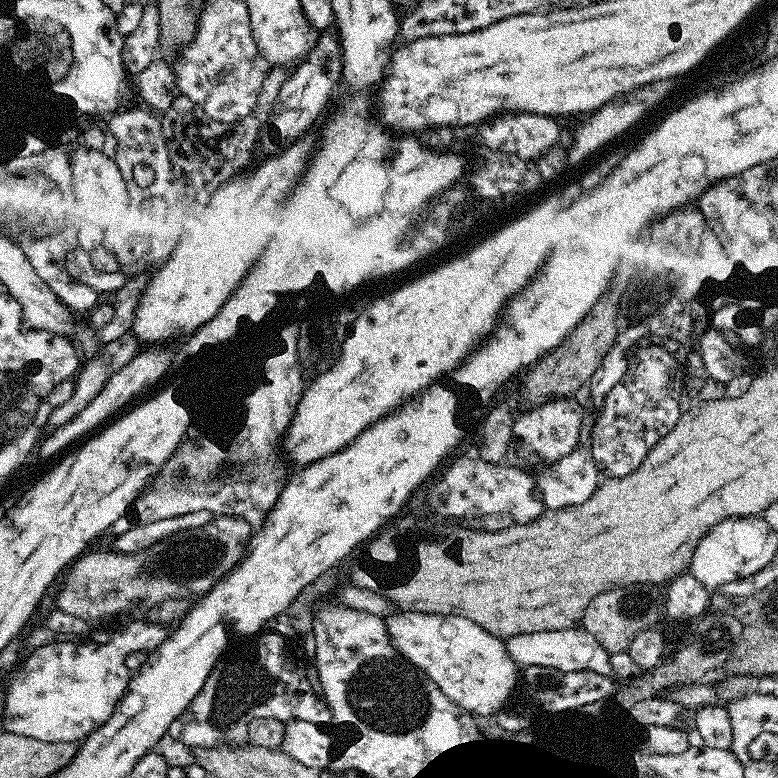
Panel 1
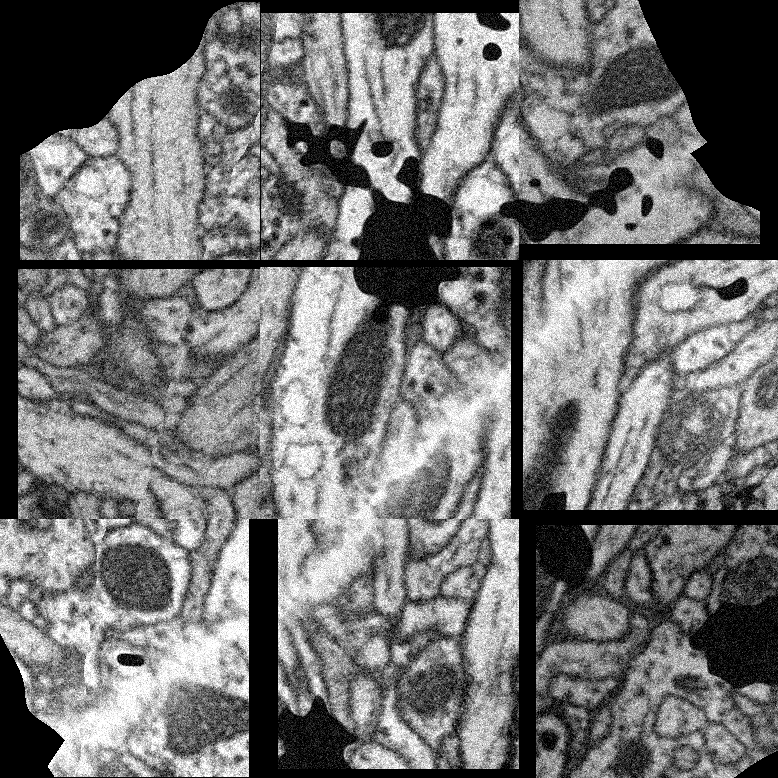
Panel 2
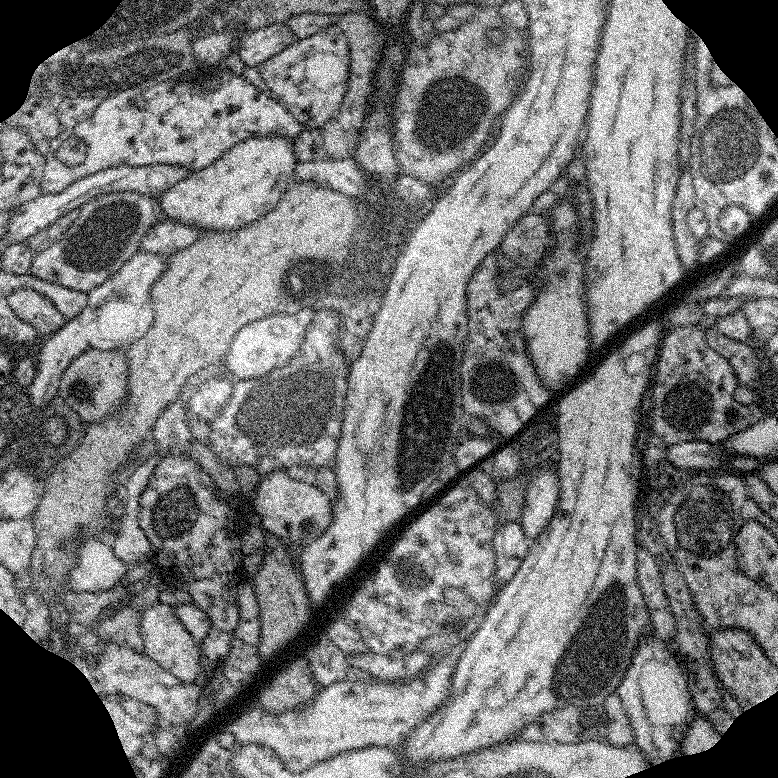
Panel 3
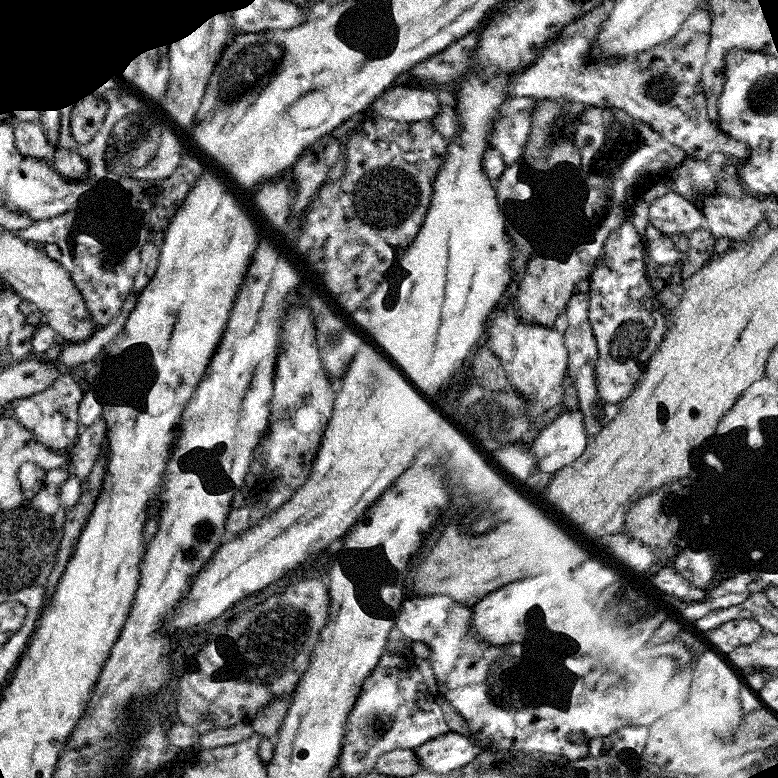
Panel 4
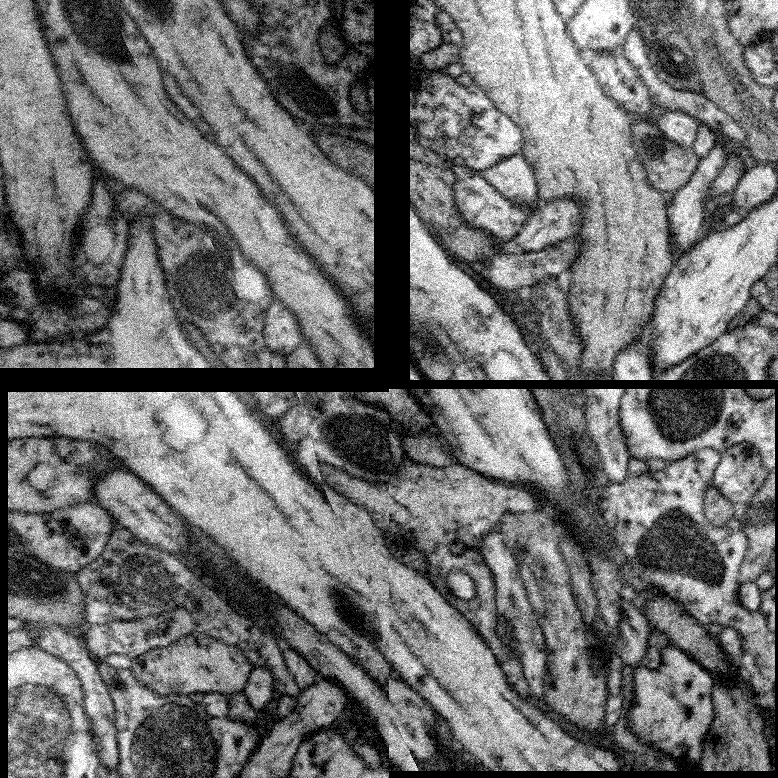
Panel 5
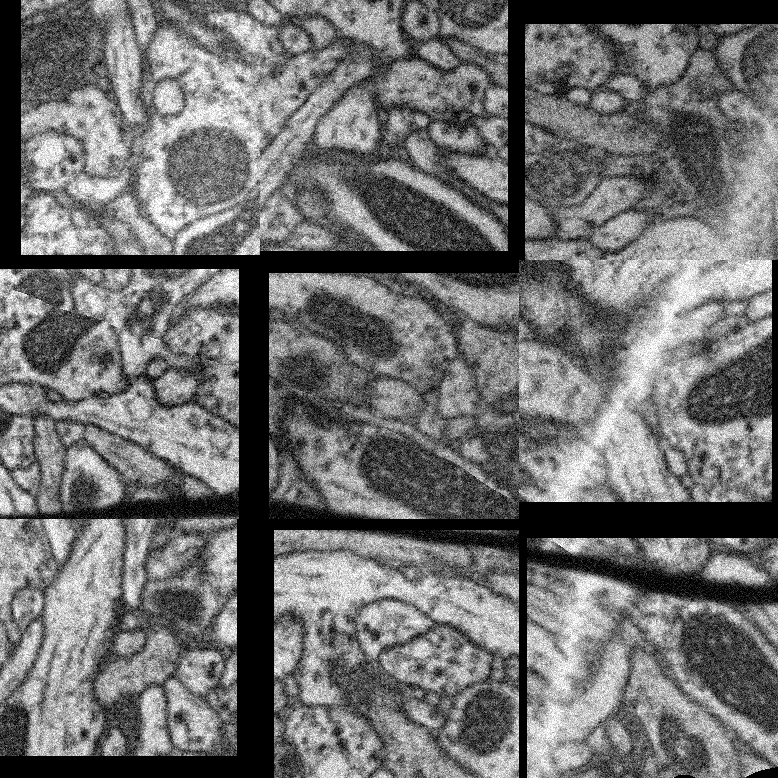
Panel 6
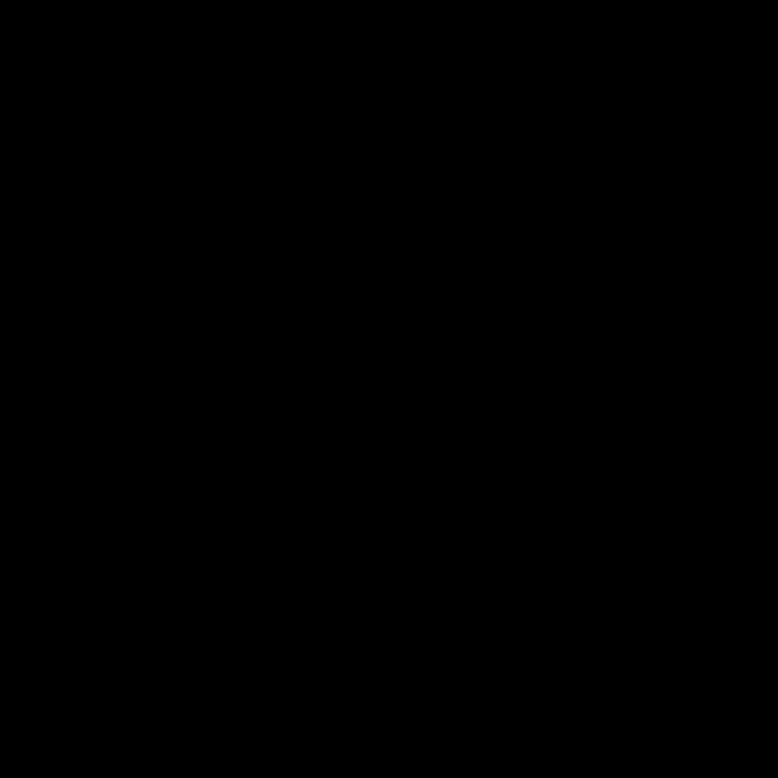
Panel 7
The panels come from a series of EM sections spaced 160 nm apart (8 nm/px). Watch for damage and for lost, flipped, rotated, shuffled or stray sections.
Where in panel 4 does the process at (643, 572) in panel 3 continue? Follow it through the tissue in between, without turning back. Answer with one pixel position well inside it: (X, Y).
(153, 56)

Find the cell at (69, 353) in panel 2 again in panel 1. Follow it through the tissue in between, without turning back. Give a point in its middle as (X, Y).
(614, 619)

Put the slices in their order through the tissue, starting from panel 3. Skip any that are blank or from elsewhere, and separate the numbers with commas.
3, 4, 1, 5, 2, 6

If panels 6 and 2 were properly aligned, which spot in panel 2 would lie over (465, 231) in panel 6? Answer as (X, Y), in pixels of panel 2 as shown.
(575, 434)

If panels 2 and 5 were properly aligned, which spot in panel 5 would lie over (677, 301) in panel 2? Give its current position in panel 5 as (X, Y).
(93, 467)

